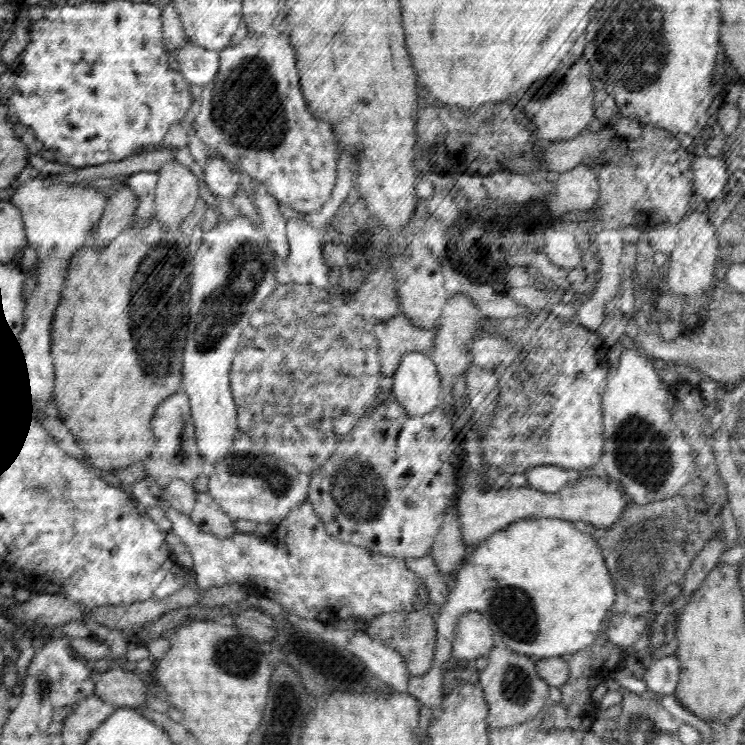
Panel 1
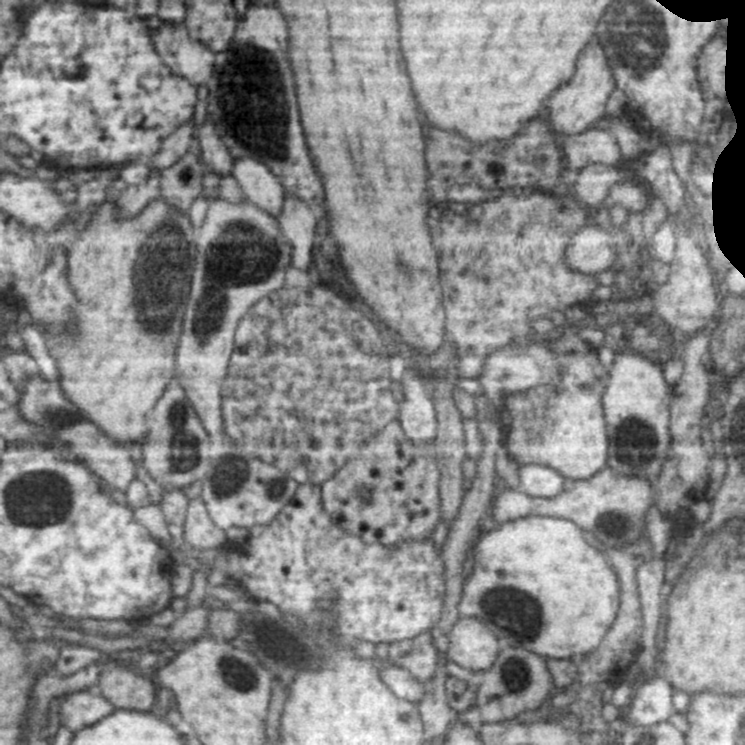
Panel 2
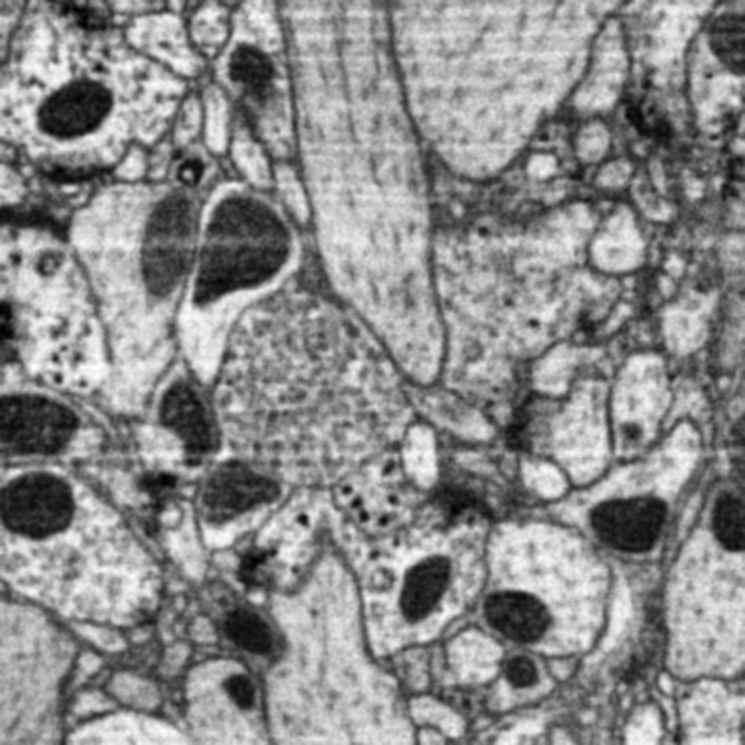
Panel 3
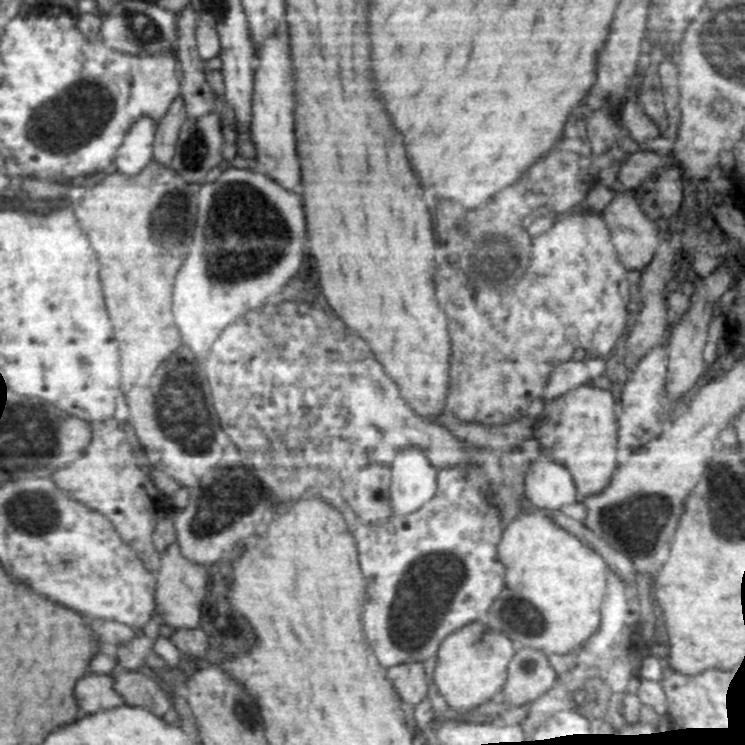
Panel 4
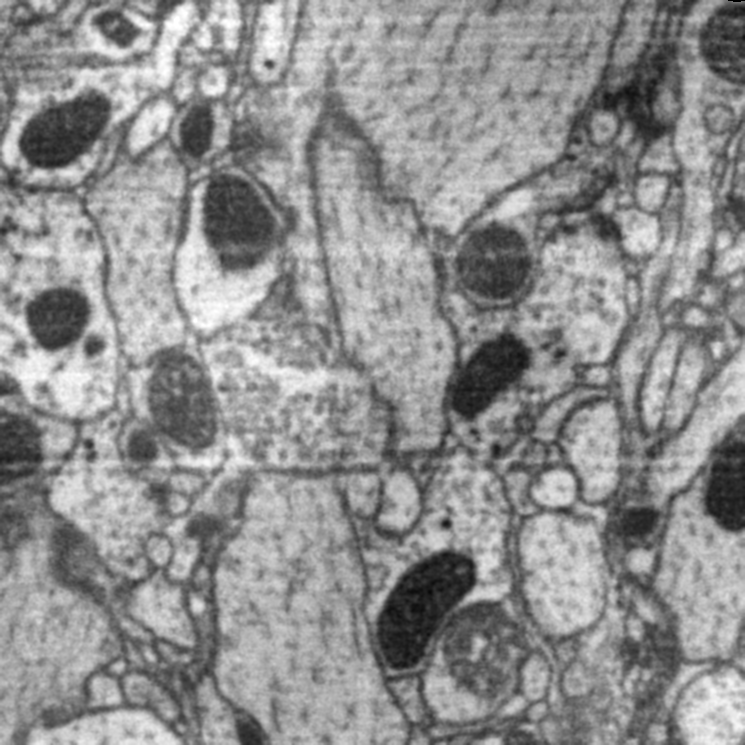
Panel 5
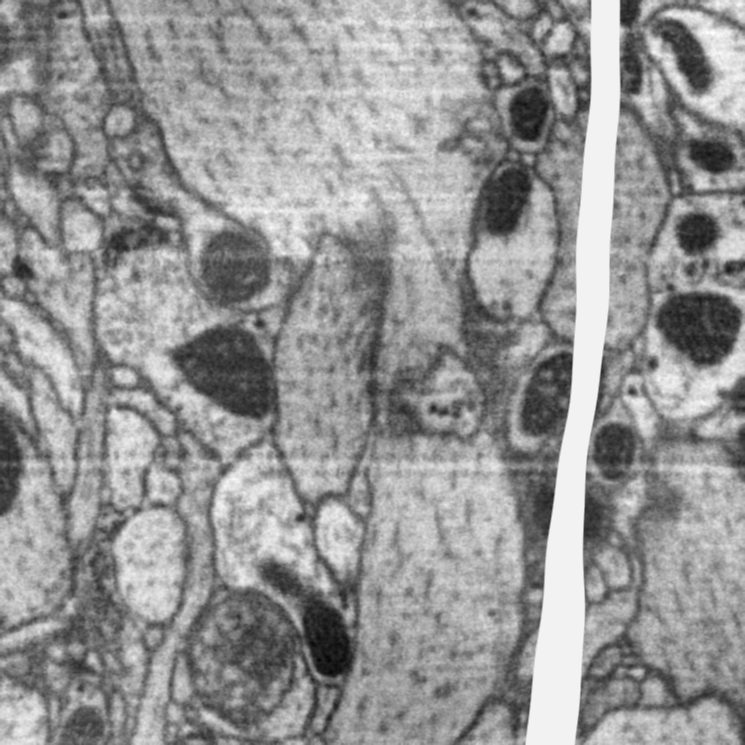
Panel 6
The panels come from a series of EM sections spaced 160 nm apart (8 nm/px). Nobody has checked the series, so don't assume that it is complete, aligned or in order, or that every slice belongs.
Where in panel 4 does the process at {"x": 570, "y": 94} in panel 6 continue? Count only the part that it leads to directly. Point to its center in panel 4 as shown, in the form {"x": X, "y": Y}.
{"x": 137, "y": 152}

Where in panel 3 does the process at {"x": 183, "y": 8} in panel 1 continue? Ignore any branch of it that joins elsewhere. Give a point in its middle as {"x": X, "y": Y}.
{"x": 209, "y": 23}

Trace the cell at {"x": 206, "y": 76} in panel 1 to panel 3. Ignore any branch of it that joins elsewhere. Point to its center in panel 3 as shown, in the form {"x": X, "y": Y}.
{"x": 164, "y": 36}

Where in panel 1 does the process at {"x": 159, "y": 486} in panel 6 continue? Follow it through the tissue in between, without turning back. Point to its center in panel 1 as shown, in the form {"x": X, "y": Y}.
{"x": 548, "y": 479}

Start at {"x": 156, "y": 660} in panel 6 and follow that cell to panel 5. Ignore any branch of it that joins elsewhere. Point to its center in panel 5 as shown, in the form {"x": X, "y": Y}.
{"x": 518, "y": 481}

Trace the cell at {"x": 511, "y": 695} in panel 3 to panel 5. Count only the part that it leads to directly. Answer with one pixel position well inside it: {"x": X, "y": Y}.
{"x": 534, "y": 676}

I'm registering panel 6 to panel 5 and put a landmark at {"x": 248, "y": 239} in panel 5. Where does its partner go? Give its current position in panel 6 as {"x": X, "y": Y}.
{"x": 482, "y": 238}

